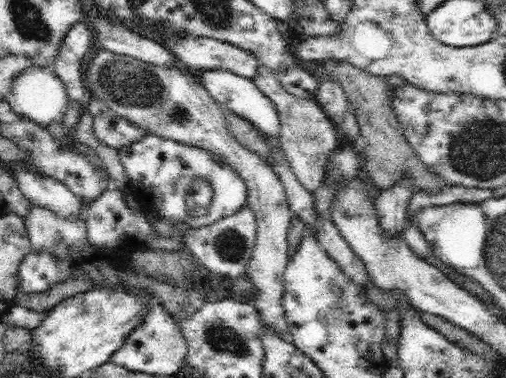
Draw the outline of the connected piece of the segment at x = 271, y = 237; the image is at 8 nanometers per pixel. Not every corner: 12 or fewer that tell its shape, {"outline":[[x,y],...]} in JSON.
{"outline":[[93,49],[89,90],[147,134],[217,154],[247,186],[245,274],[262,326],[290,339],[293,213],[195,72]]}

